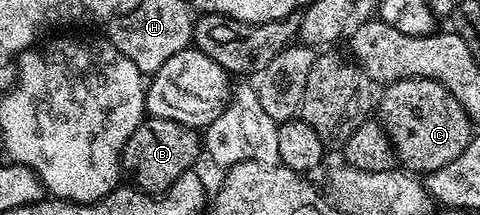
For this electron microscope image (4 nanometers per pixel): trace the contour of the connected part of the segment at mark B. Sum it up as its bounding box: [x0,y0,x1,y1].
[123,117,203,194]

